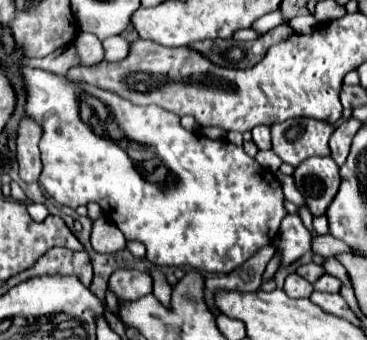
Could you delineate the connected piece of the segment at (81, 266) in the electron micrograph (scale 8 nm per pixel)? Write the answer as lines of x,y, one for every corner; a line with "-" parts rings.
52,248
30,268
30,278
42,276
42,274
76,276
84,286
90,286
92,264
90,264
90,258
84,250
72,252
68,248

